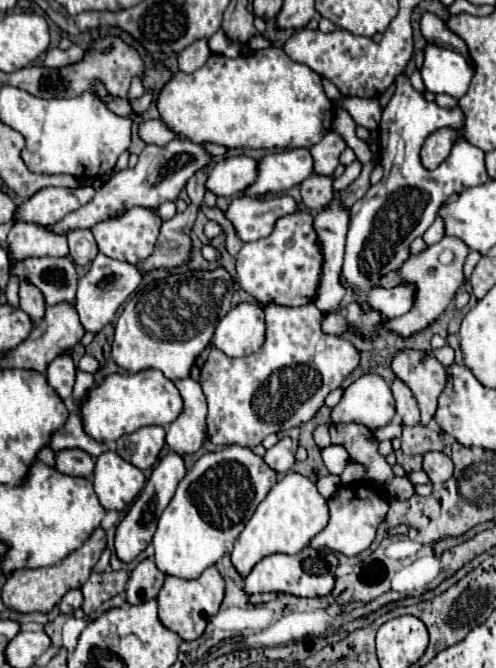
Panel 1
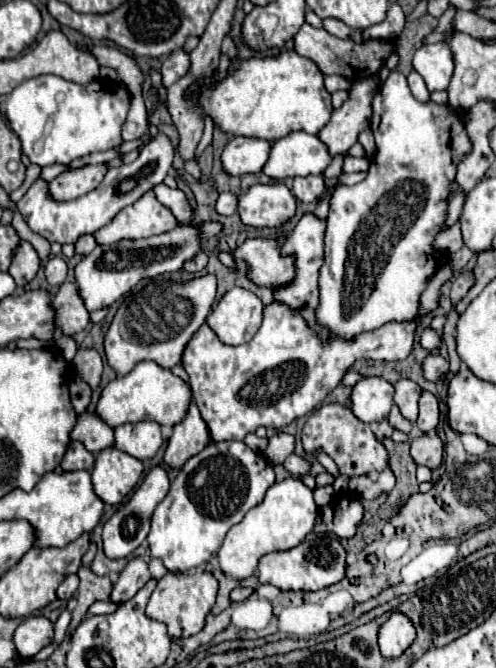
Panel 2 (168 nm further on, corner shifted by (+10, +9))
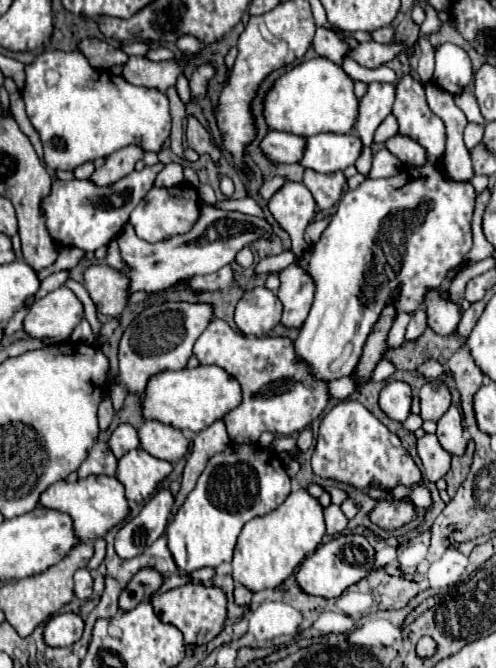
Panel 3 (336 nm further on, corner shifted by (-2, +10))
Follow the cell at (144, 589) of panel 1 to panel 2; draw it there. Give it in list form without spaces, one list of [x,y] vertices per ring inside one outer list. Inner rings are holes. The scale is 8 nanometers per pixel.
[[[134,557],[128,561],[128,565],[124,567],[124,571],[120,573],[118,581],[112,587],[112,595],[110,599],[114,603],[124,603],[128,599],[132,599],[148,581],[150,581],[150,569],[148,569],[148,561],[144,557]]]

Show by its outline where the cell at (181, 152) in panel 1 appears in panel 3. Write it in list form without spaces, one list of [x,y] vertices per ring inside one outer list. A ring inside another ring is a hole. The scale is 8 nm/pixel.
[[[158,162],[156,166],[144,166],[140,172],[134,170],[106,188],[94,186],[90,180],[54,180],[50,194],[40,202],[48,234],[58,244],[76,246],[84,252],[94,252],[96,248],[106,246],[114,236],[120,234],[120,230],[128,222],[132,208],[136,208],[136,204],[148,194],[162,168],[162,162]]]

